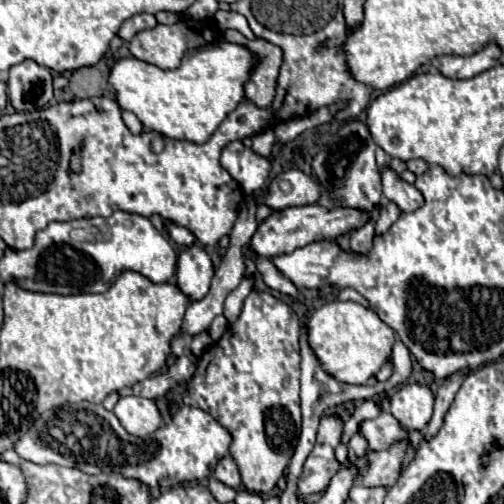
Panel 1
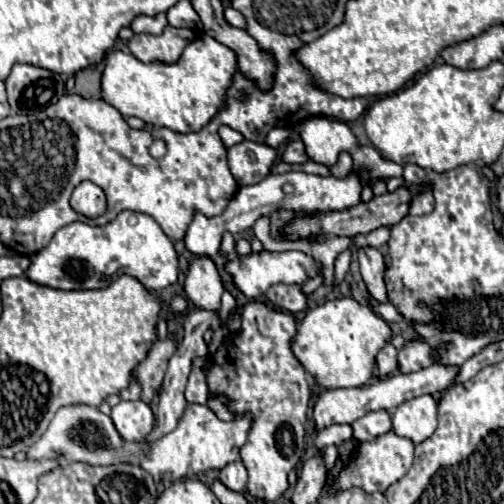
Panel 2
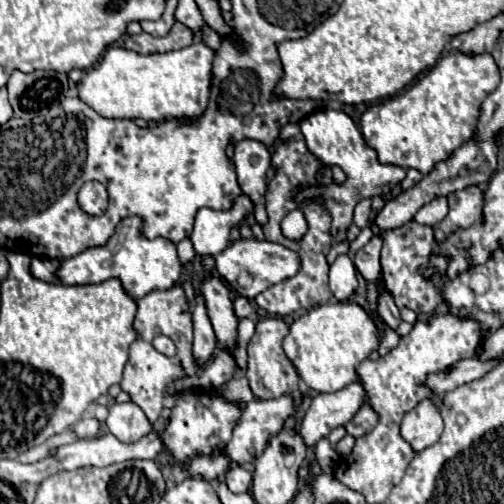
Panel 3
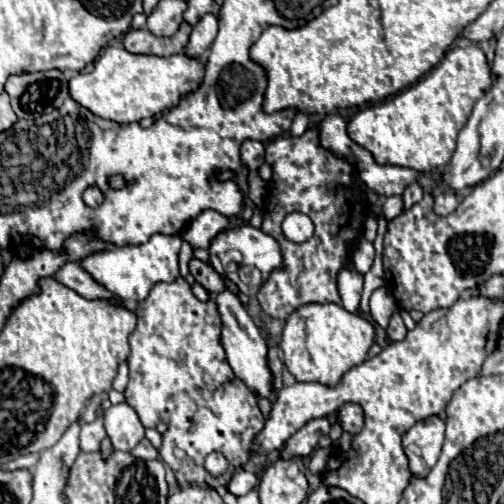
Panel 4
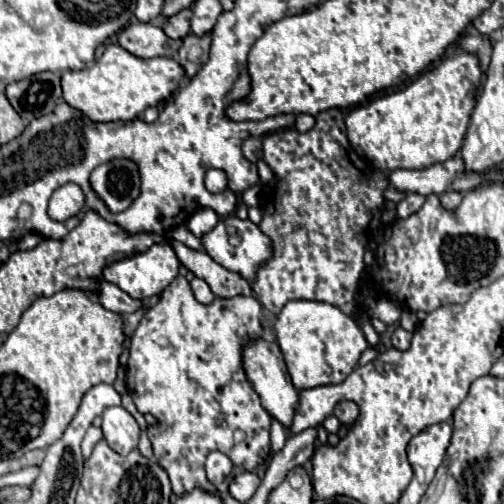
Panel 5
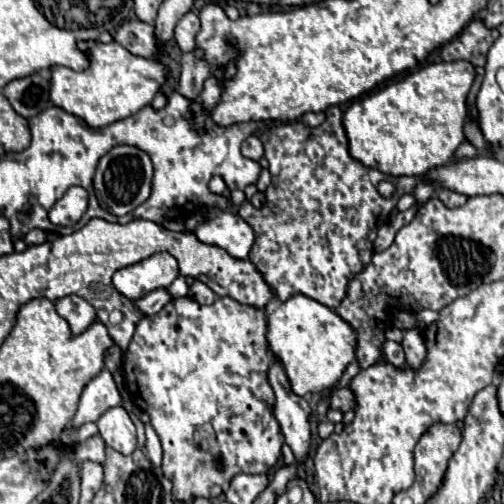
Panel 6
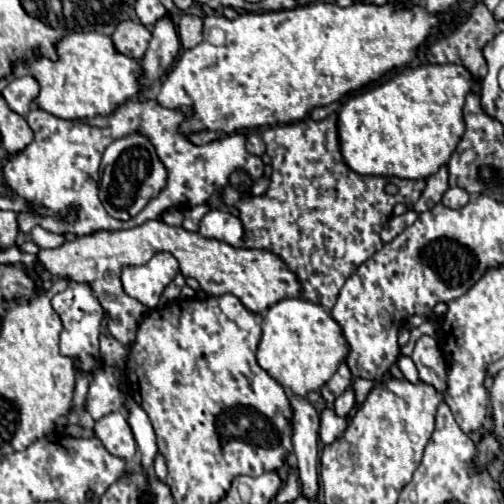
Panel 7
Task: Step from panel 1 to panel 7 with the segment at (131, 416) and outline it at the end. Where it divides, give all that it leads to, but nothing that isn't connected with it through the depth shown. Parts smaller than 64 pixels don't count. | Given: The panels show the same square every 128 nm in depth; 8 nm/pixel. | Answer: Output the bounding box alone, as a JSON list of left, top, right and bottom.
[94,412,136,460]

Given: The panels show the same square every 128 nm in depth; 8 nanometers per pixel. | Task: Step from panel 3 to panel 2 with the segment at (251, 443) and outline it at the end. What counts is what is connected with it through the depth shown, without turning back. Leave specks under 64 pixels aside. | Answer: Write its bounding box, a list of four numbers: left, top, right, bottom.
[28,404,252,482]

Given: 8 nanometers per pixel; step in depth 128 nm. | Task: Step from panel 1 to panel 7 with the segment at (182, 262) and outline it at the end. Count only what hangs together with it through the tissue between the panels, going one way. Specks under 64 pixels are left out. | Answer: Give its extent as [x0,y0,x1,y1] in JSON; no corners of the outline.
[290,392,320,502]

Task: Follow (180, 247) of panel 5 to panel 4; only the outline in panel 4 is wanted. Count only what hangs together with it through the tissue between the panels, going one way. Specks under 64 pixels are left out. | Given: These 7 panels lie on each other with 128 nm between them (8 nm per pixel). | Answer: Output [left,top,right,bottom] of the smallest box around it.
[190,258,226,294]

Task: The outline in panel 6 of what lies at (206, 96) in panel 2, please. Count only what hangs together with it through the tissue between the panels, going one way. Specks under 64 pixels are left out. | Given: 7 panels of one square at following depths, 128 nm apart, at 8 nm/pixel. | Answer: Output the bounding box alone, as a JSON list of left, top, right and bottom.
[50,40,166,128]

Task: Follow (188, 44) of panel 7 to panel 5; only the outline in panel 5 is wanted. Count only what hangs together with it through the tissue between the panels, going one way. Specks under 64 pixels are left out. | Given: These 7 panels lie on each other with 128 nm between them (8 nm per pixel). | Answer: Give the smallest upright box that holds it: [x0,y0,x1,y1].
[162,10,192,40]

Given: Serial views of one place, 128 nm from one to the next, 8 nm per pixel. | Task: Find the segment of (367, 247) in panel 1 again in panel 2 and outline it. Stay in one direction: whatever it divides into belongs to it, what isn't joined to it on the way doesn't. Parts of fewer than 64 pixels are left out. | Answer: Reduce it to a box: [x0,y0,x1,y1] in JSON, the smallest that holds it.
[358,248,388,304]

